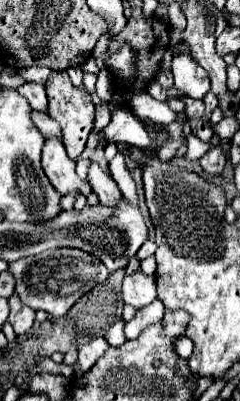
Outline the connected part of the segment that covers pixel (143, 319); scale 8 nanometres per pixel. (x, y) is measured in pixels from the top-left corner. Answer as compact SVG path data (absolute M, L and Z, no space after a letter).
M155 299L153 303L141 307L137 311L137 315L125 325L125 337L127 339L137 339L139 333L155 323L161 323L163 321L163 315L165 315L165 307L159 299Z

